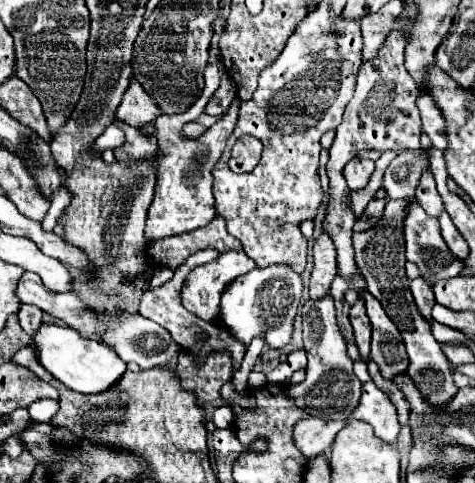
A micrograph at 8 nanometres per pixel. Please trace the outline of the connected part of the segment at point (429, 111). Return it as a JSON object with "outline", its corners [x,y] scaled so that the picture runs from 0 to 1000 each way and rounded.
{"outline":[[[884,197],[876,205],[876,217],[884,226],[888,238],[888,259],[893,259],[893,275],[909,288],[909,300],[926,313],[935,313],[939,304],[939,288],[935,288],[935,242],[926,238],[926,230],[914,222],[909,201],[901,197]]]}

